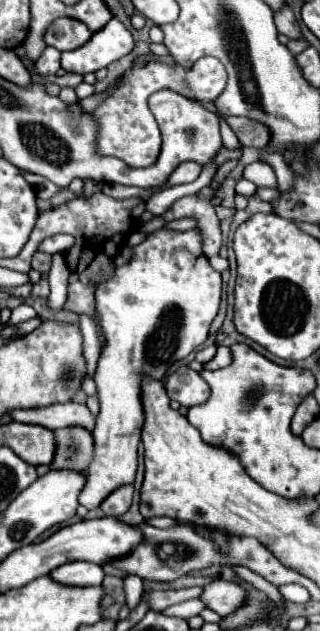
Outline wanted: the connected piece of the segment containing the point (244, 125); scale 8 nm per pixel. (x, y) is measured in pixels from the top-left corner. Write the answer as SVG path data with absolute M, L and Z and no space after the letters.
M227 116L225 122L231 126L231 130L235 132L235 136L243 146L253 146L253 148L267 146L269 132L265 130L263 124L257 124L255 120L249 118L235 118L235 116Z

